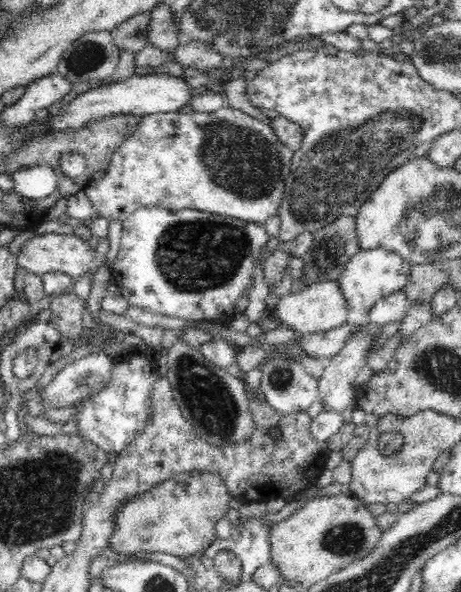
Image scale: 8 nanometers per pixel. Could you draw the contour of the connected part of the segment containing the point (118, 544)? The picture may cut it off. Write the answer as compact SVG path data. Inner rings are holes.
M211 471L175 474L147 493L123 504L116 517L110 549L121 555L166 553L182 560L205 551L216 540L216 525L230 510L232 495L225 479Z

